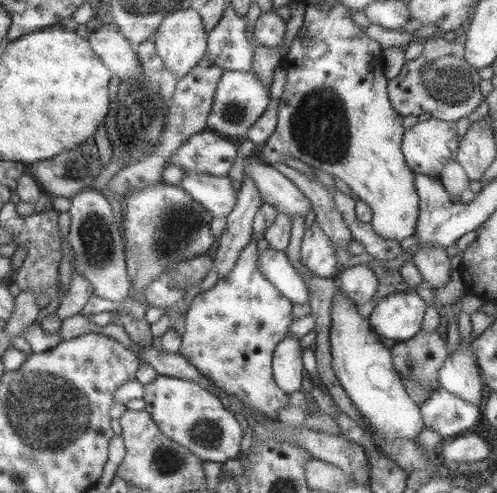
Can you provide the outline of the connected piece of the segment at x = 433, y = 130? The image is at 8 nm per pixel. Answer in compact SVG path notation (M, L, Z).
M429 117L404 130L400 147L413 172L432 176L440 174L448 158L456 158L459 142L456 122Z

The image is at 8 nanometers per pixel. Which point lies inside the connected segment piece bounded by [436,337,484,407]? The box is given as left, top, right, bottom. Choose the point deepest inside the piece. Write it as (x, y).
(459, 375)

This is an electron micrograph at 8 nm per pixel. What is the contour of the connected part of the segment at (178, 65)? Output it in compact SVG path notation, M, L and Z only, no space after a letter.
M191 7L179 8L177 11L166 14L151 40L165 68L173 70L177 79L183 78L206 54L206 32L198 11L194 11Z

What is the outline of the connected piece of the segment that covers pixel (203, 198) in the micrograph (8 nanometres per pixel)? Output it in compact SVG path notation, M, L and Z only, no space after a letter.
M185 171L181 188L212 217L227 216L237 200L237 191L231 187L230 180L229 176Z

